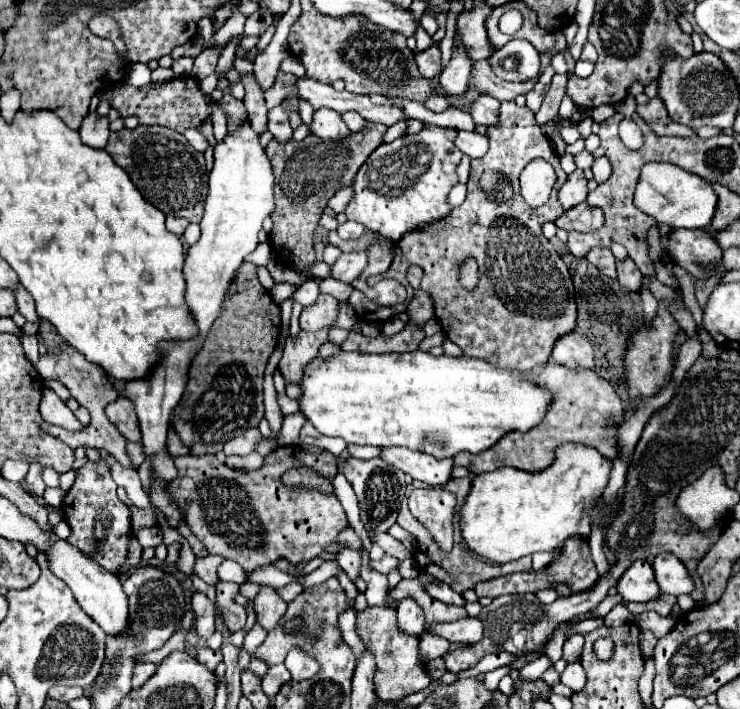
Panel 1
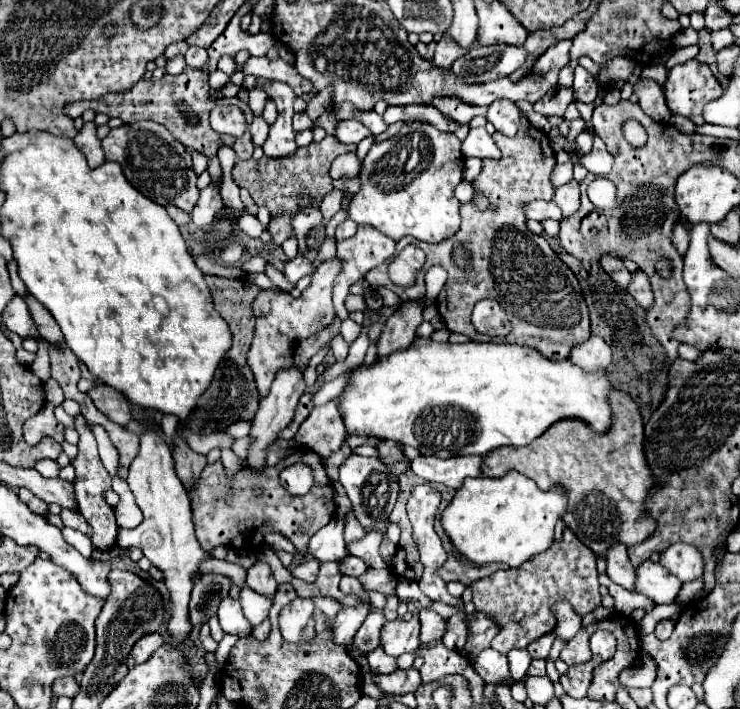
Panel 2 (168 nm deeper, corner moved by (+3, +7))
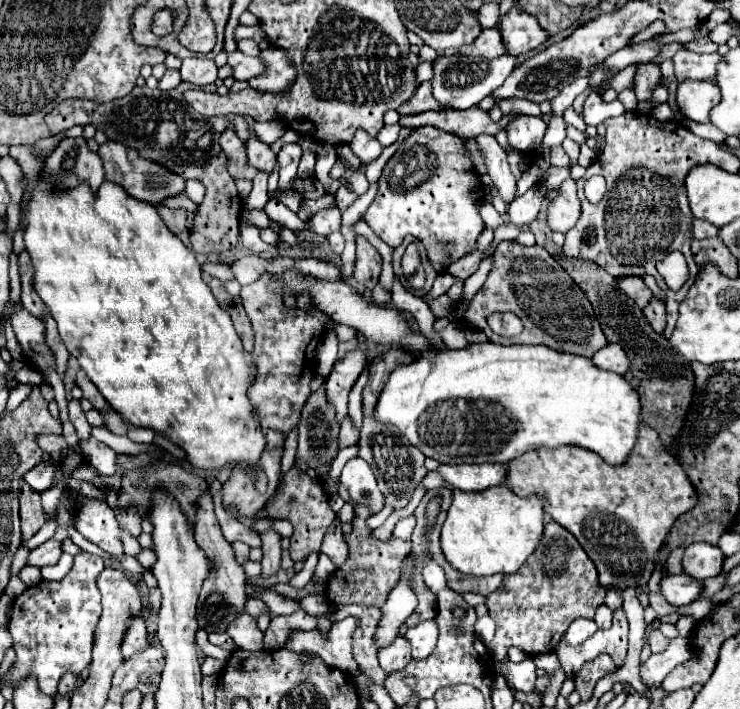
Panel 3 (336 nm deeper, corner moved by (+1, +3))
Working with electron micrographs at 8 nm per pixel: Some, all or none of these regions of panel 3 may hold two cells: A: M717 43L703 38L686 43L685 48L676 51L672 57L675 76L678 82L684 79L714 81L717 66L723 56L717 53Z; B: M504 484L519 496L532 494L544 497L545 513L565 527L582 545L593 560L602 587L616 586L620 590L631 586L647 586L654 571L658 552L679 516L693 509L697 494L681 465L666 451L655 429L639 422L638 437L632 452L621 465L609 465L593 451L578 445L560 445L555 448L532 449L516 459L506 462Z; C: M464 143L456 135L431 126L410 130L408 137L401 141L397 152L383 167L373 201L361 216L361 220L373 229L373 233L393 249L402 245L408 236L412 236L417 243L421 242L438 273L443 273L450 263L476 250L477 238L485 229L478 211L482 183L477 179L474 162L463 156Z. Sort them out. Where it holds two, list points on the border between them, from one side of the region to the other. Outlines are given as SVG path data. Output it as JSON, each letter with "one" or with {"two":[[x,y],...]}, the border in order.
{"A":{"two":[[683,48],[701,53],[716,52]]},"B":"one","C":"one"}

